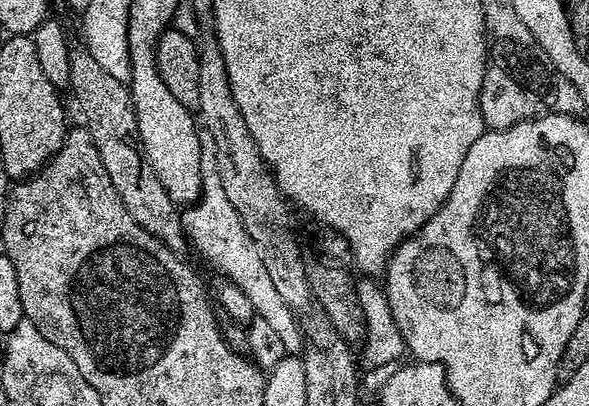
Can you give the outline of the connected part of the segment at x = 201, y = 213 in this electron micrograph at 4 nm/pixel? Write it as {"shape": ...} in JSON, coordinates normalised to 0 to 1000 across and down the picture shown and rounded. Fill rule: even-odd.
{"shape":[[[338,313],[338,355],[341,357],[341,426],[345,429],[345,470],[333,500],[323,502],[309,522],[311,564],[326,611],[333,608],[362,655],[372,665],[377,685],[396,692],[402,712],[430,741],[435,778],[450,783],[463,800],[467,818],[482,842],[486,872],[503,879],[513,877],[518,865],[514,815],[508,791],[501,783],[491,751],[470,722],[463,690],[457,685],[457,663],[450,663],[450,643],[443,643],[443,623],[436,623],[436,603],[430,603],[430,584],[409,554],[409,534],[402,534],[402,515],[389,498],[382,475],[382,456],[375,448],[375,416],[368,406],[368,355],[362,347],[362,328],[355,318]],[[516,852],[516,855],[514,855]]]}

